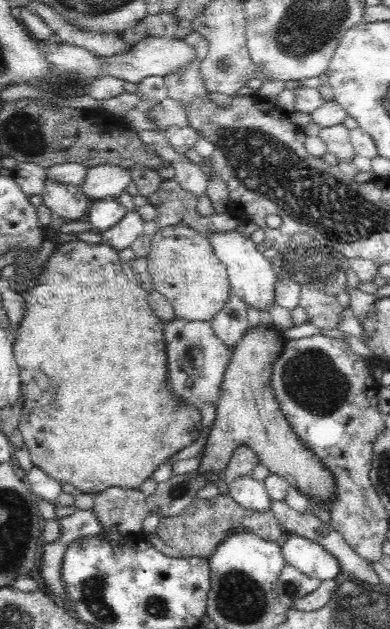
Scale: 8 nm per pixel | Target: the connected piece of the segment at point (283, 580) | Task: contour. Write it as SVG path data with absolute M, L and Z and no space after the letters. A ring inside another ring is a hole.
M286 564L282 569L282 575L275 584L279 601L289 610L293 609L297 601L304 600L310 593L314 593L320 587L321 581L298 572Z

